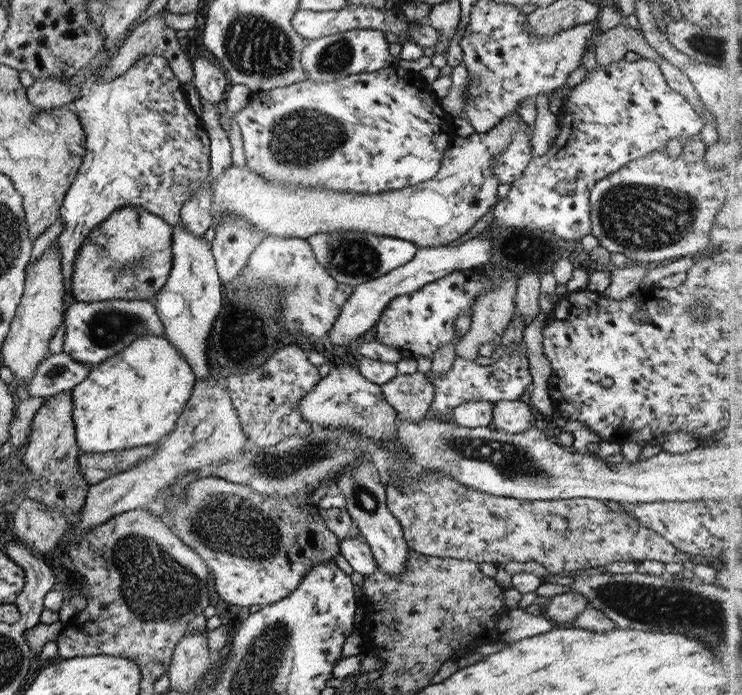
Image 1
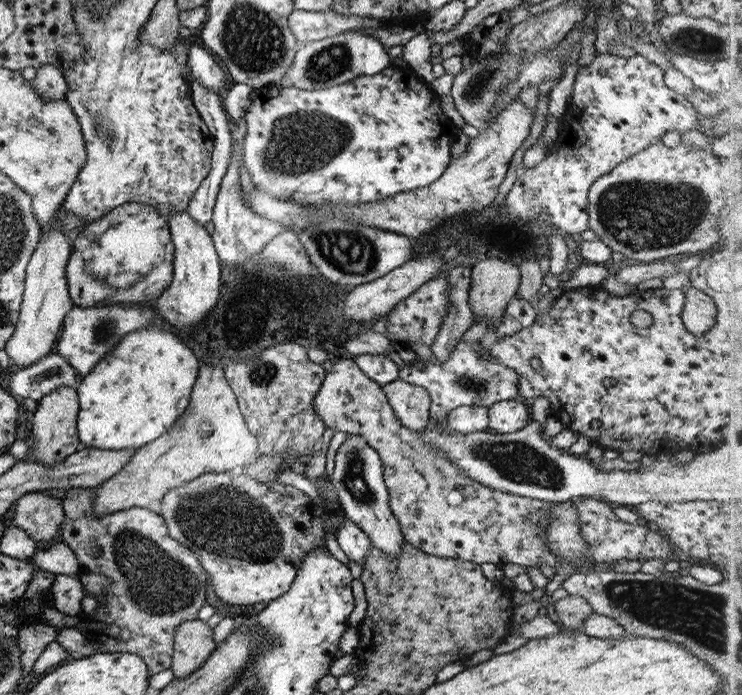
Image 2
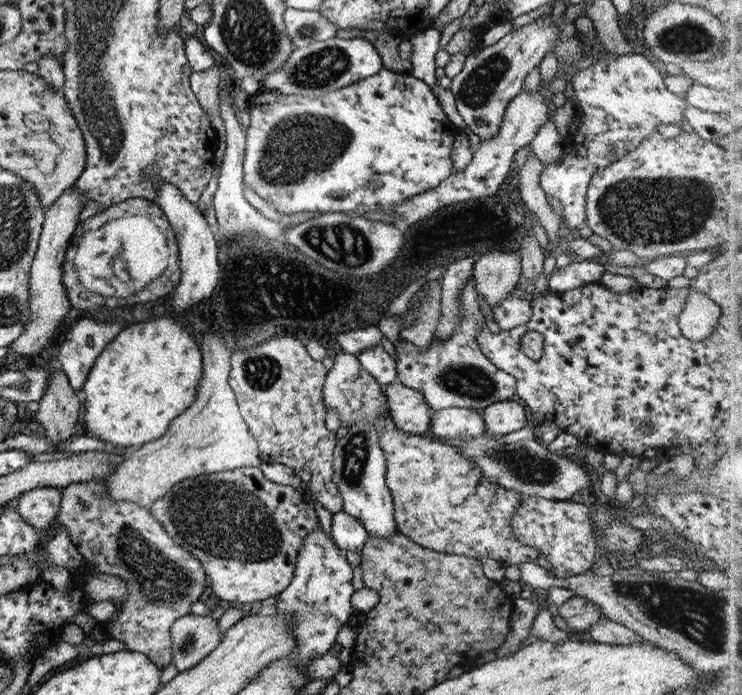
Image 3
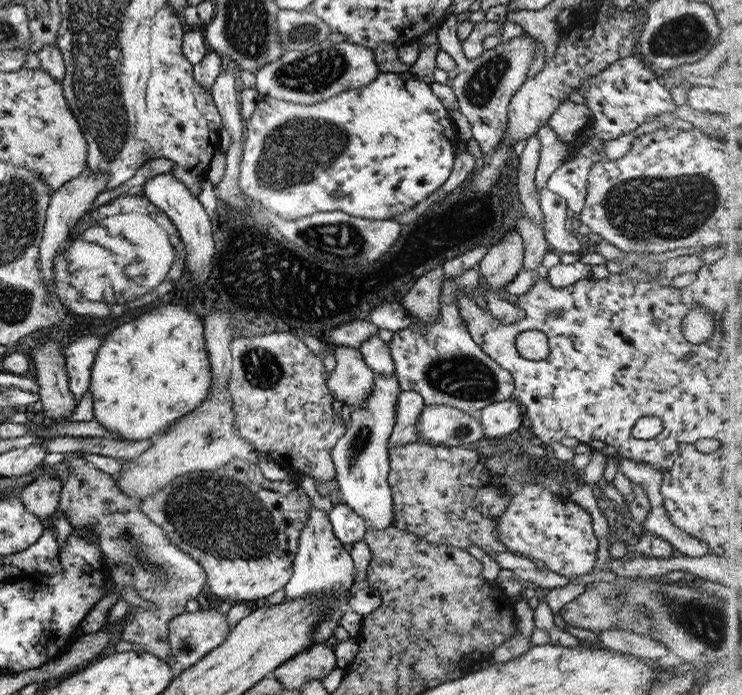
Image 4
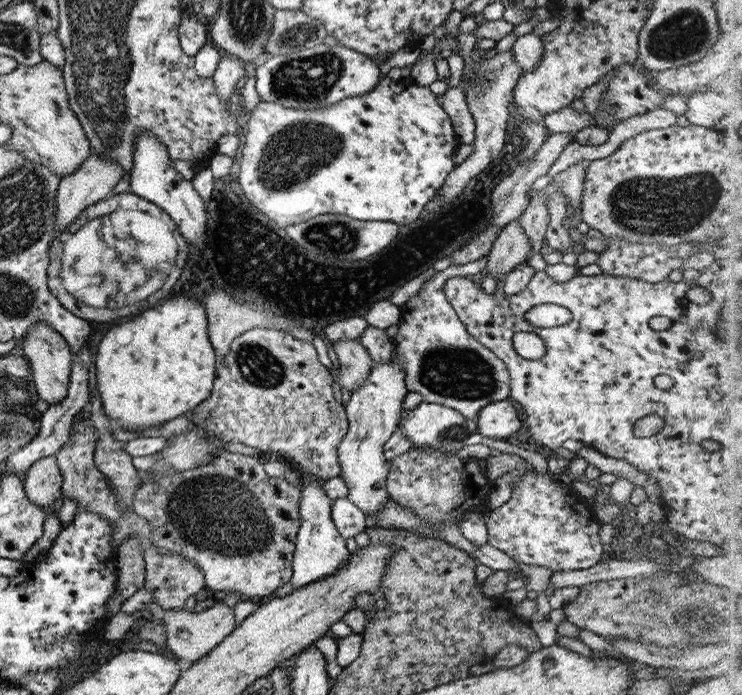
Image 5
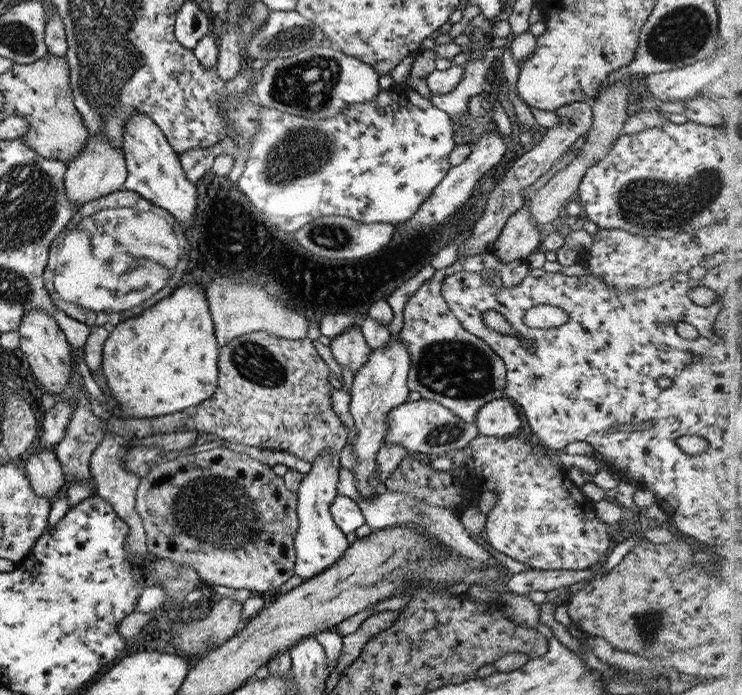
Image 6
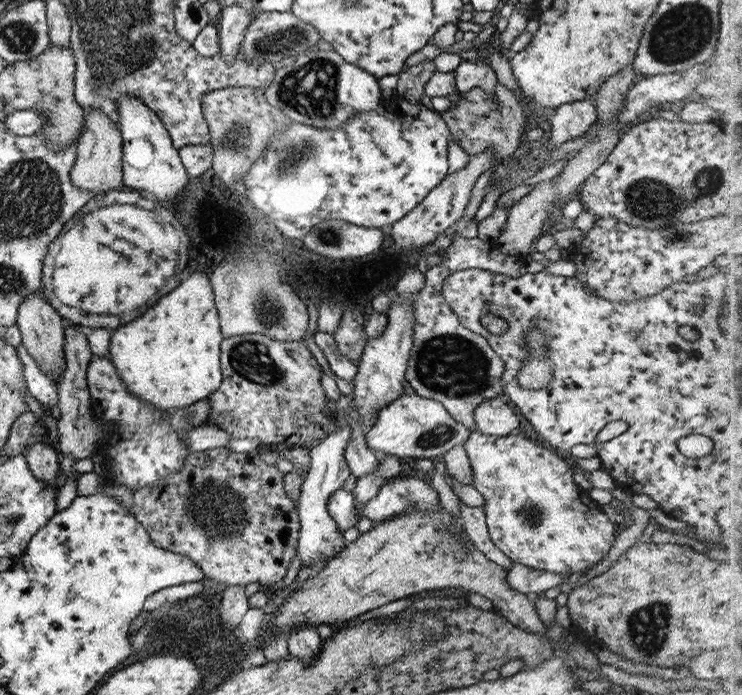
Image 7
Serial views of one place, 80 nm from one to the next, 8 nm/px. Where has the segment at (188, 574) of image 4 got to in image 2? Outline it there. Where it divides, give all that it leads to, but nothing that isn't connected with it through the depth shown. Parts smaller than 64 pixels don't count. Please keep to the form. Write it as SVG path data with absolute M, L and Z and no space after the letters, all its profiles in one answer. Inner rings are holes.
M70 487L66 492L64 499L62 500L62 511L63 511L63 523L61 523L60 536L61 544L65 544L73 558L79 562L80 566L83 566L84 572L96 572L97 574L102 574L104 577L107 577L107 580L111 580L107 591L103 595L99 595L96 598L98 602L97 610L91 613L81 613L83 618L83 629L79 631L76 628L63 628L59 629L56 634L56 641L61 645L66 652L67 660L78 660L81 658L86 658L95 654L94 649L91 649L89 644L97 644L99 647L98 653L127 653L135 654L137 658L143 660L143 664L147 665L148 676L155 674L156 672L161 672L165 668L170 668L171 656L172 656L172 642L174 637L175 627L184 620L193 620L198 618L198 610L205 605L205 581L207 580L207 573L203 570L203 567L200 564L200 560L191 550L185 548L185 546L179 545L179 542L171 539L168 534L168 529L165 522L162 520L159 514L153 513L146 508L139 507L129 507L125 510L111 511L106 515L103 515L103 518L95 520L91 518L92 516L92 500L94 498L92 487L86 489L86 487Z

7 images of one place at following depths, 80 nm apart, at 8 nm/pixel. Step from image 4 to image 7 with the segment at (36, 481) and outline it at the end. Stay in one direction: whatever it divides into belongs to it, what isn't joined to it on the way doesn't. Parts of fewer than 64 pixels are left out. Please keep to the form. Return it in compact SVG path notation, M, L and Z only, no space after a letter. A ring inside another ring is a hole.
M34 442L24 454L28 469L47 485L55 484L57 476L62 476L59 459L57 450L45 443Z

